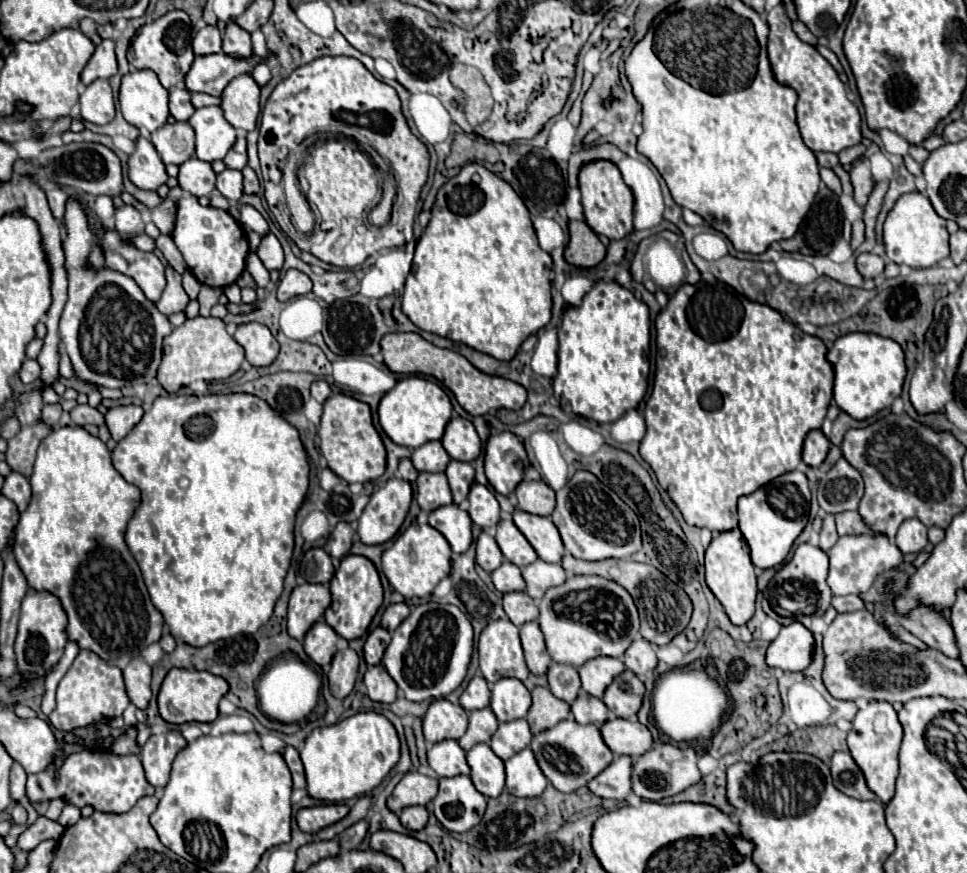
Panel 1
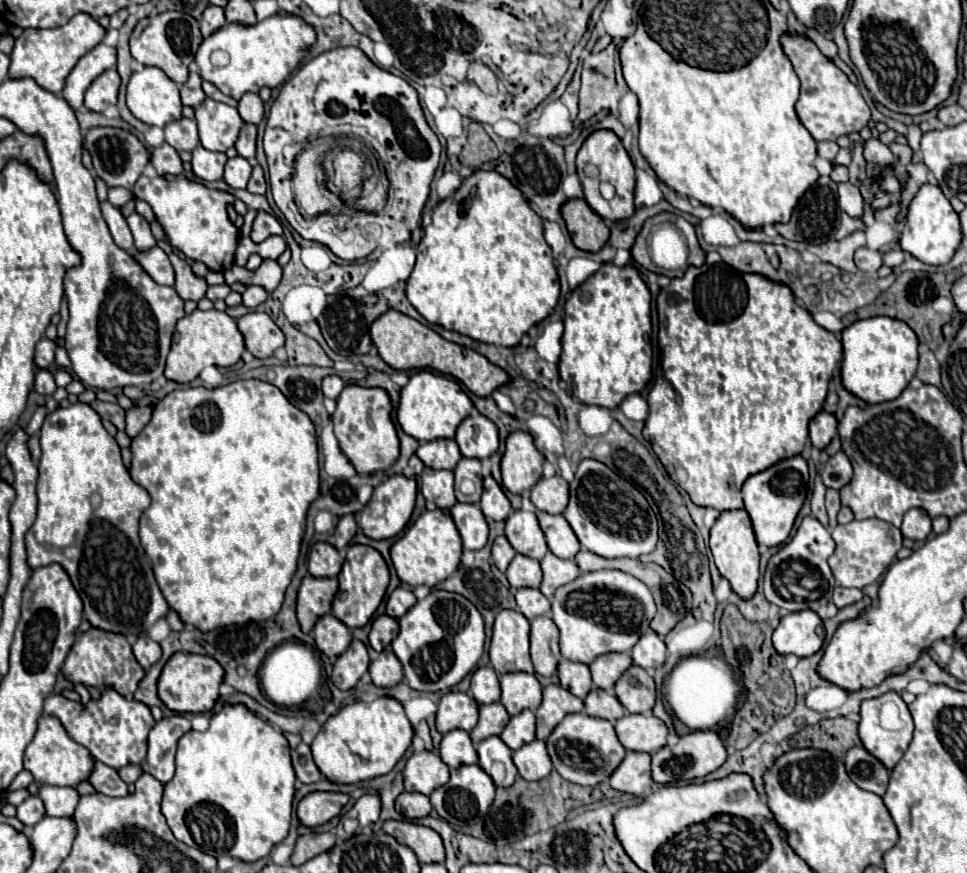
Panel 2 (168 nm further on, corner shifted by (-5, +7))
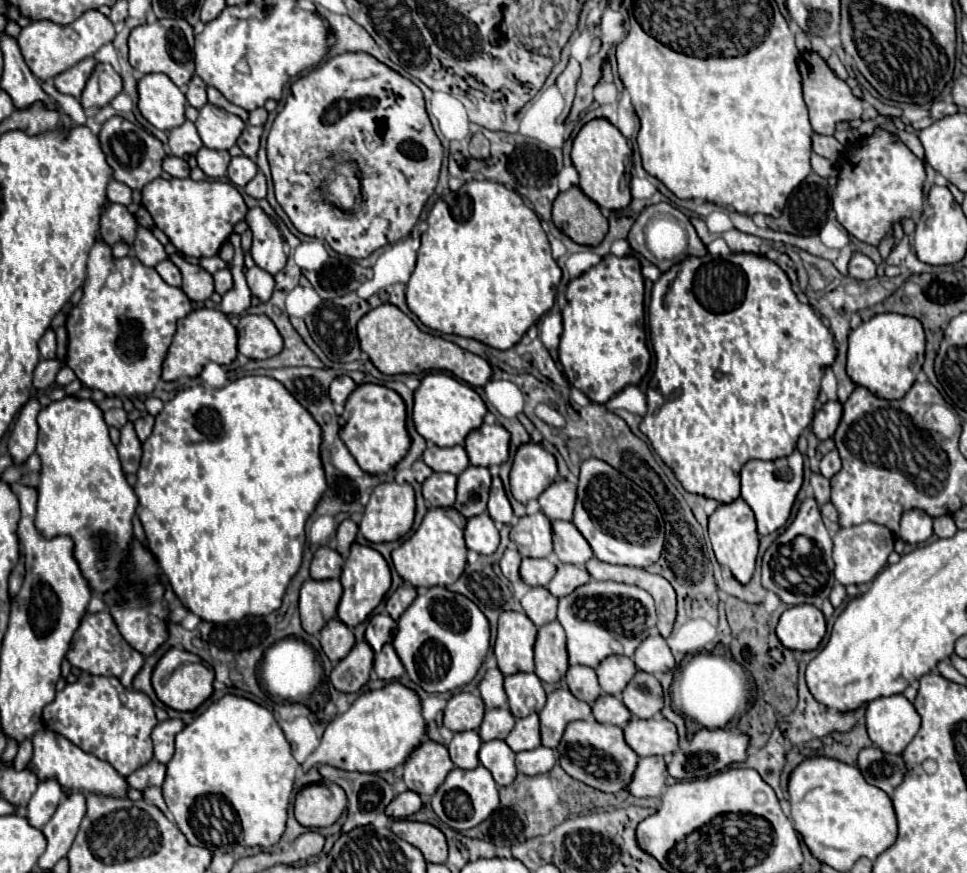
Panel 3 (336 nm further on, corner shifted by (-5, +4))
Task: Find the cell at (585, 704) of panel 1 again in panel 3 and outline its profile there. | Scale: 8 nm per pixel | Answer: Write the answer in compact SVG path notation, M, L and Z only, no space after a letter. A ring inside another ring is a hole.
M601 694L593 702L593 716L601 724L615 724L619 728L623 728L631 720L631 712L627 710L627 706L611 694Z

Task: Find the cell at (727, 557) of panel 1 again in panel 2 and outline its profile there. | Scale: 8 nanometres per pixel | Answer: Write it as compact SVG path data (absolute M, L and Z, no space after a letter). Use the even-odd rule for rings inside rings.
M739 509L739 511L721 513L721 517L711 527L709 545L711 545L713 559L715 559L715 565L721 573L721 577L725 577L731 583L731 589L743 601L749 601L755 595L757 581L759 581L759 549L757 549L757 541L755 541L755 535L751 529L751 519L747 517L747 511Z

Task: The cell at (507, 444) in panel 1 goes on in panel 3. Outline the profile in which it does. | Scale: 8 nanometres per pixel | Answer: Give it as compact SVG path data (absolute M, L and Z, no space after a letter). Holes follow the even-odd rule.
M535 442L523 444L513 458L509 478L513 496L527 504L557 478L557 460Z

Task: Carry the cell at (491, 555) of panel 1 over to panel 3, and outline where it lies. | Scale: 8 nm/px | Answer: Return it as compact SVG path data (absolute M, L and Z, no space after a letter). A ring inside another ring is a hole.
M511 544L505 550L503 558L501 558L501 572L503 572L503 576L507 580L511 580L511 582L519 582L521 580L521 576L519 576L519 564L521 564L521 554L517 552L515 544Z

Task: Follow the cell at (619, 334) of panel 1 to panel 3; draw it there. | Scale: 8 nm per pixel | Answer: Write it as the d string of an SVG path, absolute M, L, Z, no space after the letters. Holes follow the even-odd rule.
M607 254L567 286L567 304L563 308L563 334L559 342L559 362L565 372L575 372L573 386L589 396L591 402L605 404L611 396L621 392L627 384L639 384L649 368L651 354L647 350L647 336L643 324L643 276L641 264L635 256Z

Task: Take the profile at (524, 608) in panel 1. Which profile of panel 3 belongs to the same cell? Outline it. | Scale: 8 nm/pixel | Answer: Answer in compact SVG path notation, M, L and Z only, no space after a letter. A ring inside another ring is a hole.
M543 586L529 588L529 592L521 598L521 606L525 614L537 624L543 626L557 618L557 598Z

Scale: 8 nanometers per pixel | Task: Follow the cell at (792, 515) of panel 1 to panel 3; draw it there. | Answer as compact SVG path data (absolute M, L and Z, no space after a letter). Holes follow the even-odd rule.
M793 450L791 456L777 458L771 462L765 460L749 460L741 470L741 498L751 506L757 518L757 530L761 536L771 534L785 526L795 496L803 482L803 456L799 450Z

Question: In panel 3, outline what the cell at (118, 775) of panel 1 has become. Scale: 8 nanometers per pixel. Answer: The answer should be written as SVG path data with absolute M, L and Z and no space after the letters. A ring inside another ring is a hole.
M23 740L23 744L19 744L19 752L15 756L15 768L23 770L31 760L31 740Z

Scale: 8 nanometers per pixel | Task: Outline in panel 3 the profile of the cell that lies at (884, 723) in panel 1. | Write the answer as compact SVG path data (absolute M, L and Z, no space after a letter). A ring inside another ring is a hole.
M903 694L877 698L867 704L867 732L883 752L901 754L919 726L921 718Z

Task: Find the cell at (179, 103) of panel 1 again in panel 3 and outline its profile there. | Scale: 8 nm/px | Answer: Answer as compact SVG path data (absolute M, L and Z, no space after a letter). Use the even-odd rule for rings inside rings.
M195 74L193 78L191 78L191 82L189 82L189 86L187 86L187 92L185 92L185 96L187 96L187 102L193 106L193 108L201 108L201 106L205 106L207 104L207 94L205 94L205 82Z

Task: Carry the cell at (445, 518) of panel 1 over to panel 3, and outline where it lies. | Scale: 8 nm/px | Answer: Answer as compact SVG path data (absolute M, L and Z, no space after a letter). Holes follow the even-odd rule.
M487 512L467 520L465 542L467 542L469 550L475 550L479 554L493 554L497 550L499 530L495 528L495 524Z

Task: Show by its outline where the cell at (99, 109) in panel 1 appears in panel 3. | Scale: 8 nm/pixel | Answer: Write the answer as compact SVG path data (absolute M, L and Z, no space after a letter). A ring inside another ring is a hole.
M97 64L83 88L81 94L81 106L107 106L123 88L121 76L113 70L111 64Z

